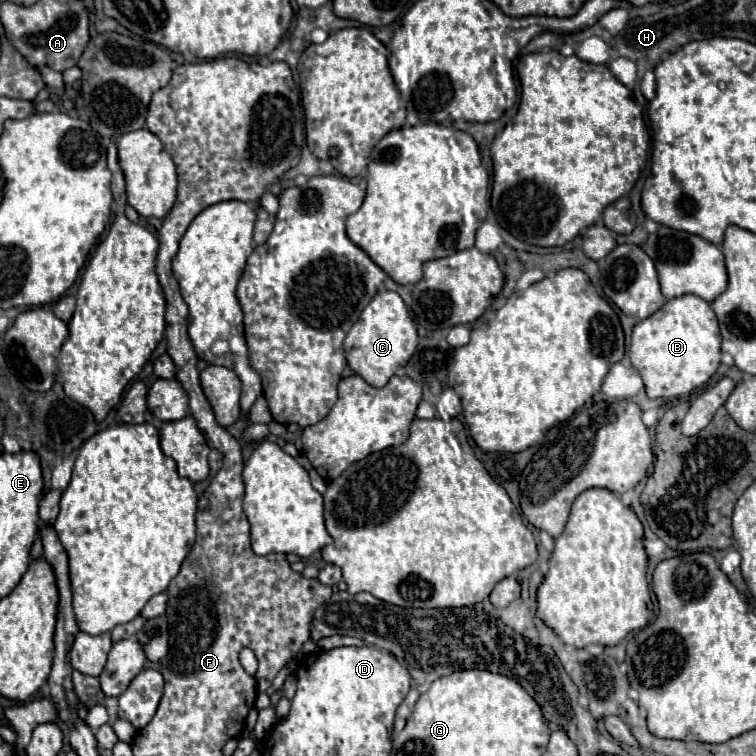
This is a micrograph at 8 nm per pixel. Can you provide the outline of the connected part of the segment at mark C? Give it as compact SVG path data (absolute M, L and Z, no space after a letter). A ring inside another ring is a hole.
M380 291L362 311L360 319L352 325L344 339L344 353L350 369L372 387L384 387L394 371L408 363L418 347L416 325L410 319L408 307L394 291Z

